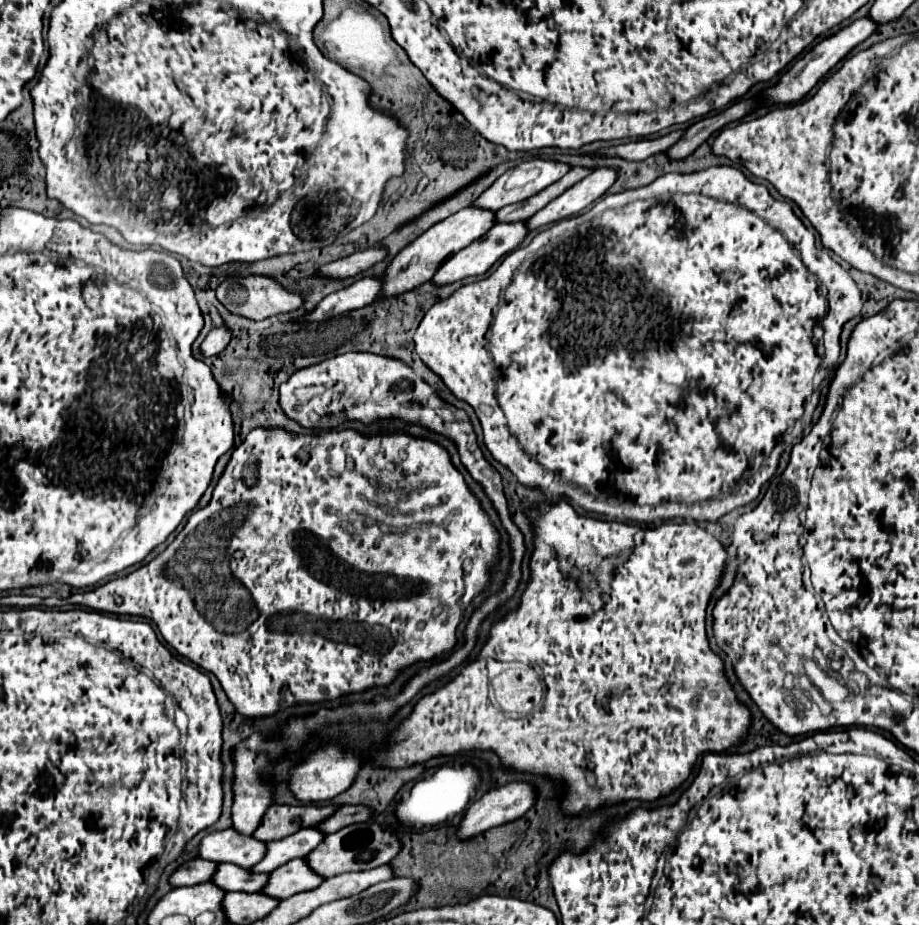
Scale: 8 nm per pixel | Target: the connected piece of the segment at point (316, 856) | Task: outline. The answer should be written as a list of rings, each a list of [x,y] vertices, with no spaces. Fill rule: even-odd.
[[[355,823],[327,835],[325,841],[321,841],[321,845],[317,845],[317,849],[305,857],[305,861],[309,861],[309,867],[315,873],[321,873],[323,879],[329,879],[347,871],[367,871],[379,865],[387,865],[399,853],[399,849],[401,843],[397,833],[383,831],[377,823]]]

